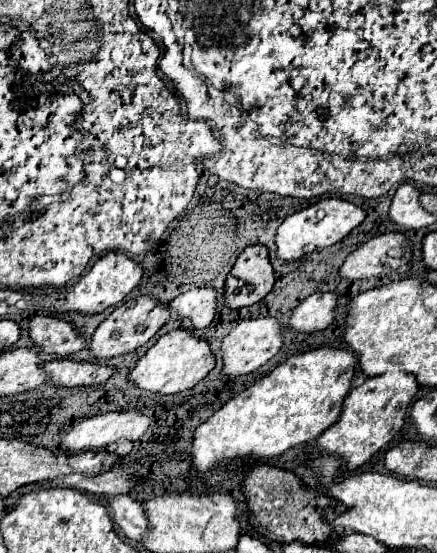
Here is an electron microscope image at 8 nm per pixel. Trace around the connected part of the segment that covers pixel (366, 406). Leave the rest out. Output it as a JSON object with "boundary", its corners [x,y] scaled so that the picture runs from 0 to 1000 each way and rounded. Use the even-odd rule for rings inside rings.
{"boundary":[[[881,673],[872,680],[840,684],[826,698],[799,709],[799,716],[789,720],[789,738],[780,745],[776,767],[748,774],[725,792],[725,807],[744,821],[785,828],[794,835],[794,850],[822,846],[913,785],[913,778],[927,767],[931,738],[950,727],[959,705],[963,698],[954,684],[927,673]]]}

